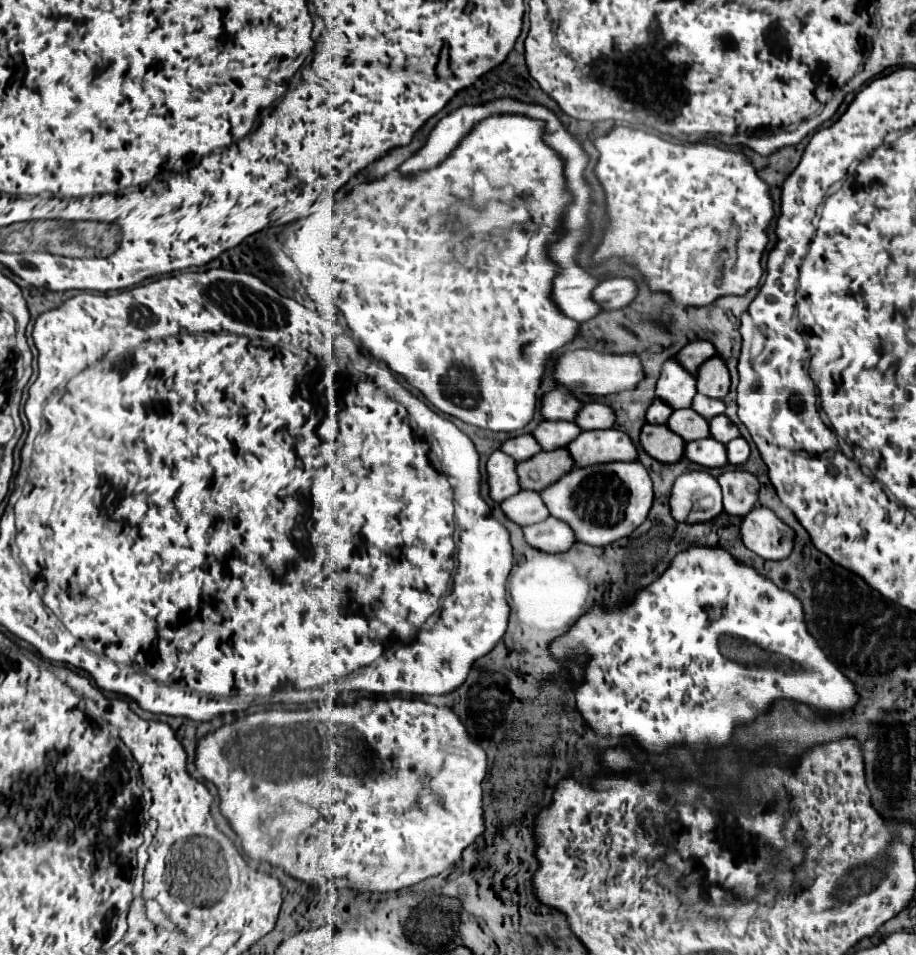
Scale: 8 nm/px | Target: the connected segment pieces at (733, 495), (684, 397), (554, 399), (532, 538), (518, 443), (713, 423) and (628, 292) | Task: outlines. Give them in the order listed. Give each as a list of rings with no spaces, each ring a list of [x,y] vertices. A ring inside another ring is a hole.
[[[728,470],[718,476],[724,496],[724,512],[730,516],[744,516],[758,500],[758,478],[744,470]]]
[[[674,358],[664,362],[662,376],[656,384],[656,398],[664,400],[670,408],[690,408],[696,394],[696,378],[686,372]]]
[[[554,388],[542,396],[540,412],[544,420],[574,420],[580,406],[582,404],[576,400],[574,394]]]
[[[552,516],[522,530],[526,544],[542,552],[566,552],[574,544],[574,532],[570,530],[570,526]]]
[[[524,434],[524,436],[516,436],[516,438],[510,438],[506,440],[500,450],[508,456],[512,456],[516,462],[522,462],[526,458],[532,458],[534,454],[538,454],[538,450],[542,450],[538,446],[538,442],[534,438],[530,438],[530,434]]]
[[[720,414],[720,416],[716,416],[716,418],[710,420],[710,436],[714,440],[722,442],[722,444],[728,444],[730,440],[738,438],[740,432],[738,432],[738,428],[724,414]]]
[[[612,278],[612,280],[600,282],[592,290],[592,298],[602,310],[618,310],[618,308],[624,308],[630,300],[634,300],[636,290],[638,286],[634,280]]]

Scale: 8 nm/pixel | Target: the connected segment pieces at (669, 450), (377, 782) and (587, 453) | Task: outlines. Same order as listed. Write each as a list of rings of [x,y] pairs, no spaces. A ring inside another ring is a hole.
[[[644,424],[640,432],[640,444],[654,460],[662,464],[678,462],[684,454],[684,440],[668,430],[668,426],[658,424]]]
[[[358,698],[352,704],[330,704],[310,710],[260,710],[236,718],[232,724],[224,724],[196,742],[194,754],[196,772],[210,780],[218,788],[220,814],[230,828],[240,836],[242,850],[258,862],[268,862],[274,868],[282,868],[288,876],[316,888],[328,888],[334,882],[338,890],[354,892],[394,892],[414,886],[426,878],[440,876],[462,860],[462,852],[476,842],[484,832],[484,806],[482,806],[482,780],[488,770],[486,752],[466,732],[462,720],[450,708],[438,708],[422,700],[402,698]]]
[[[616,428],[580,432],[580,436],[566,448],[574,466],[592,466],[598,462],[630,462],[638,458],[632,440]]]

